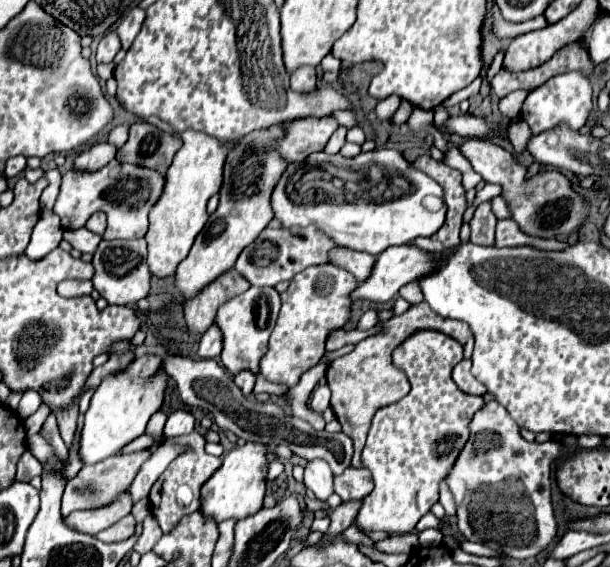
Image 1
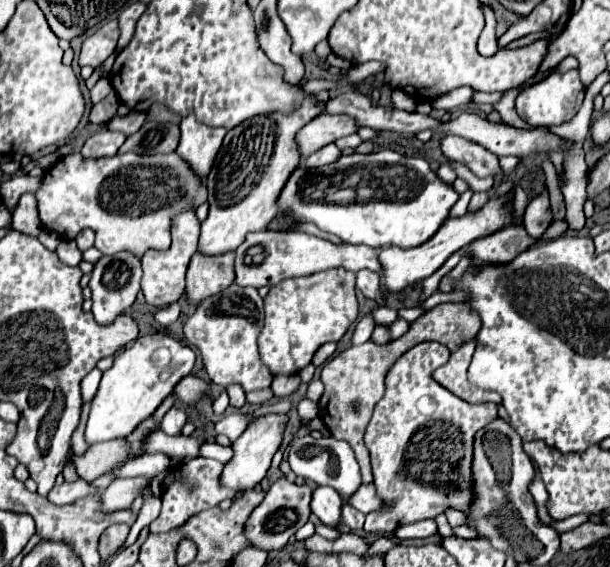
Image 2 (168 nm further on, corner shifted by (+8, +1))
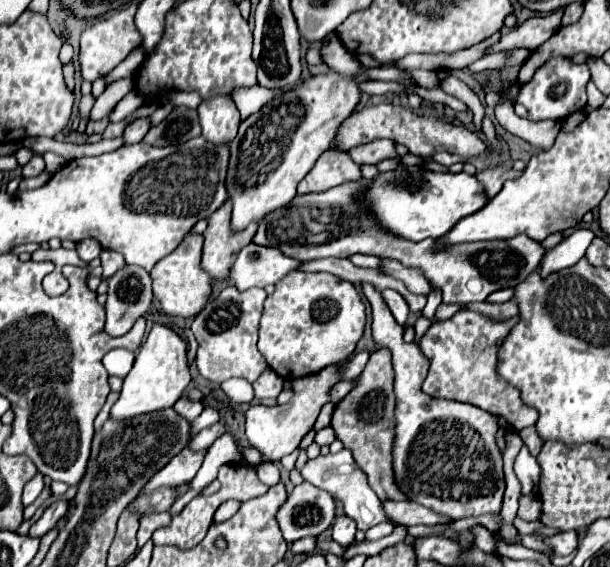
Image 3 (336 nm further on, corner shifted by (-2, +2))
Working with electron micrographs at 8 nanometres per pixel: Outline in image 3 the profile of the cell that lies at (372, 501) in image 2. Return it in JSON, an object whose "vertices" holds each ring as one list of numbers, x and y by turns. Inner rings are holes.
{"vertices":[[384,502,382,504,390,520,410,526,410,524,426,524,426,526,438,526,438,524,450,524,452,518,444,518,442,514,436,514,434,510,428,510,416,502]]}

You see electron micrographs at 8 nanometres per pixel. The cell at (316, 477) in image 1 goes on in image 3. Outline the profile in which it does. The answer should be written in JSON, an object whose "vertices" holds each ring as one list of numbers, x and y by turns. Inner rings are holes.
{"vertices":[[336,516,332,526,332,538,342,548,348,548,354,542,354,534,356,534,356,522,352,522,348,516]]}

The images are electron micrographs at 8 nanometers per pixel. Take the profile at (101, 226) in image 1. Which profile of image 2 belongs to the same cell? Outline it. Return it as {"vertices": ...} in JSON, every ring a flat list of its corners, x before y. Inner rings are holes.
{"vertices":[[90,229,80,231,80,233,76,235,76,239,74,239,74,241,78,243,78,249,80,249,80,251,84,251,84,249,88,249,88,247,92,247,92,245,94,245,94,231,90,231]]}

